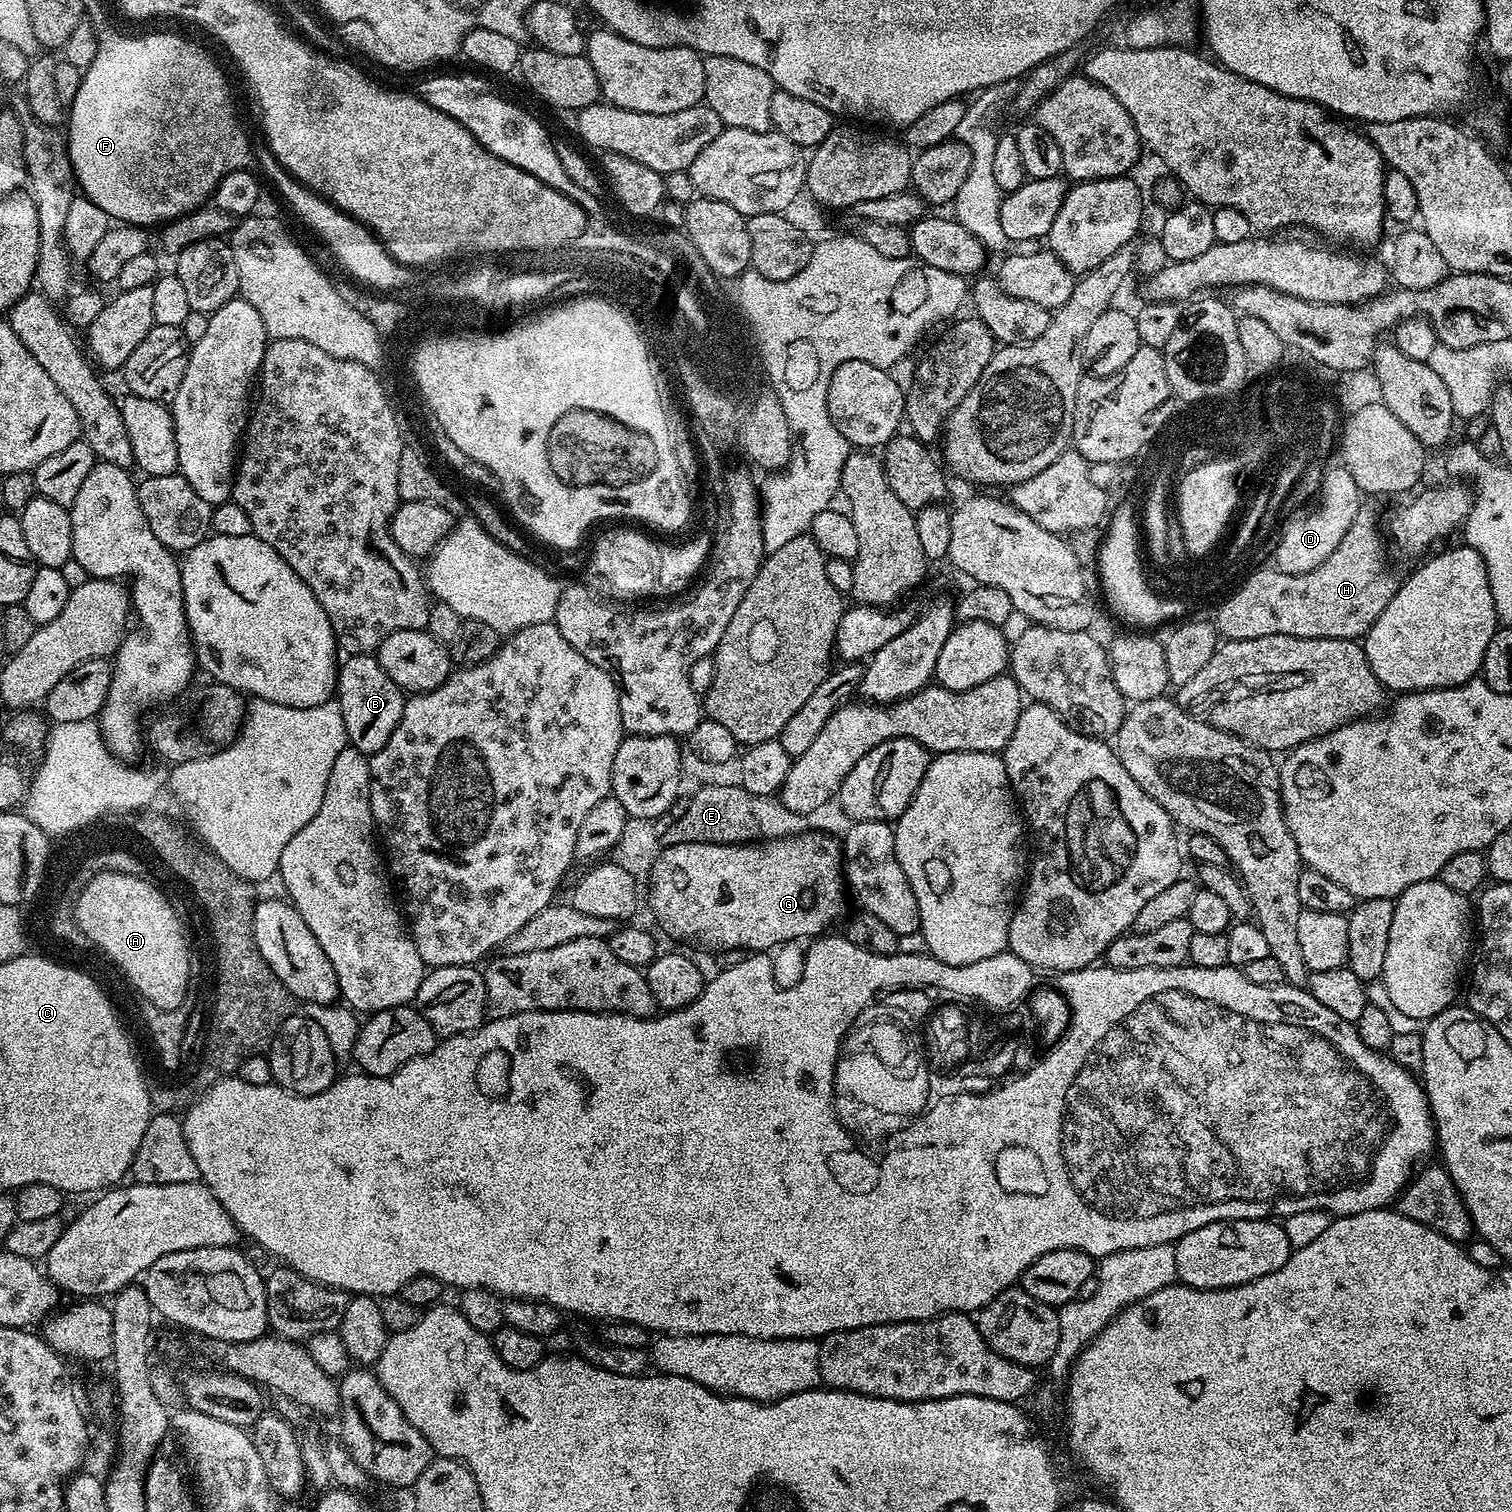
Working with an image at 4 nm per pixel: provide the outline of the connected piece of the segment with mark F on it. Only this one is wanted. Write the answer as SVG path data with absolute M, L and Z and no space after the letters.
M108 36L108 40L98 42L98 54L89 68L83 69L80 77L80 89L70 106L67 117L66 139L68 153L72 159L72 169L76 171L76 183L79 191L98 205L113 221L123 222L128 226L163 226L170 220L177 220L195 208L205 207L216 191L218 182L226 178L226 174L241 171L240 149L246 146L246 140L236 128L236 120L232 120L232 108L228 108L228 92L224 92L224 80L220 80L220 72L192 48L192 44L184 44L184 40L172 40L172 36L152 36L152 40L116 40L116 36Z

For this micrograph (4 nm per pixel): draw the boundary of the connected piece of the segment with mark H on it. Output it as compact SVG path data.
M1368 506L1361 507L1360 513L1354 518L1354 522L1350 522L1350 530L1346 530L1342 542L1338 542L1338 550L1334 550L1334 554L1330 554L1330 558L1326 558L1326 562L1322 562L1322 566L1314 566L1314 570L1310 570L1306 574L1286 574L1275 566L1269 568L1260 568L1257 572L1252 572L1240 584L1237 592L1232 592L1220 604L1220 609L1216 612L1214 623L1216 631L1224 640L1241 640L1242 638L1263 638L1265 634L1290 634L1294 638L1338 638L1359 641L1370 630L1370 626L1374 626L1374 622L1378 618L1378 614L1382 614L1382 610L1386 610L1386 606L1390 602L1390 598L1394 598L1398 587L1398 576L1388 569L1388 564L1384 561L1384 544L1386 548L1386 540L1382 535L1382 528L1376 525L1376 512Z

